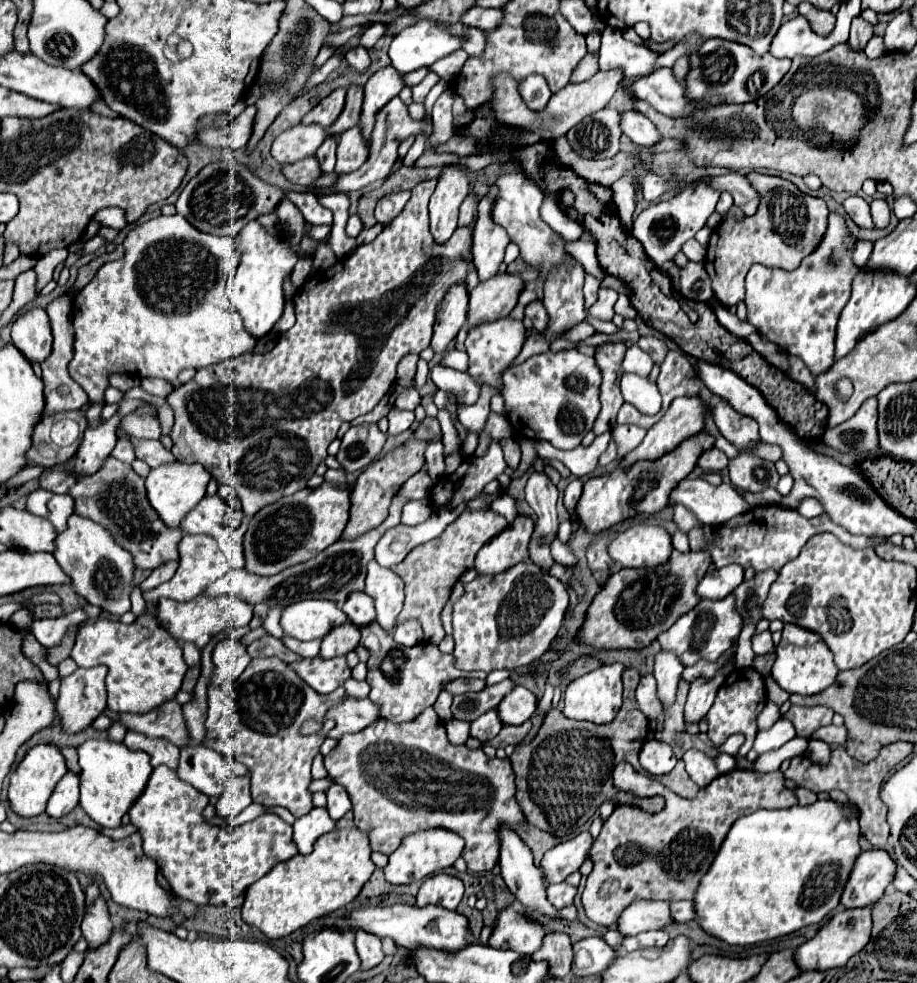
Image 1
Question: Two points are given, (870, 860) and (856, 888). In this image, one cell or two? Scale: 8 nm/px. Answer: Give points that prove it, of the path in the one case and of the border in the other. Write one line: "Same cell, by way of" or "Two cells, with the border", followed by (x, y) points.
Same cell, by way of (858, 874)

